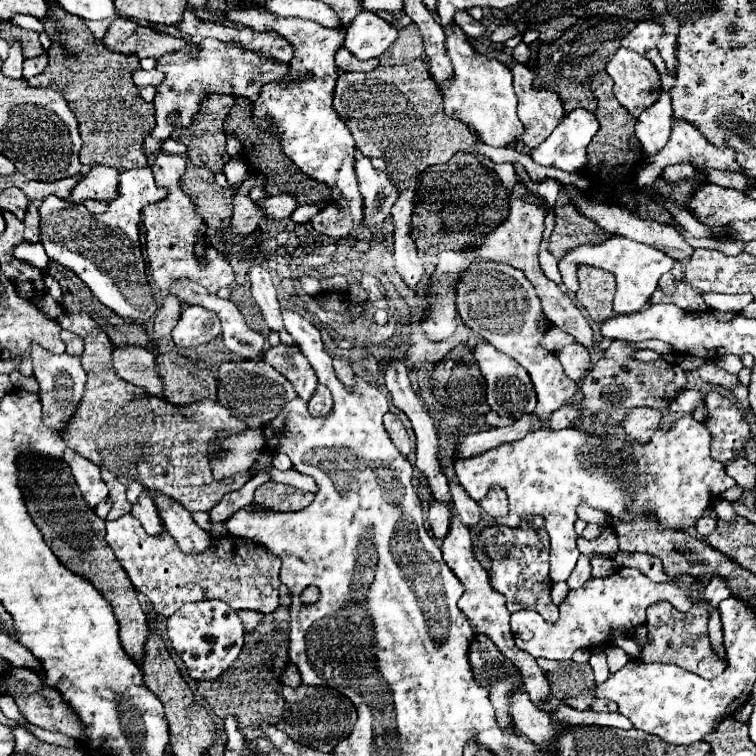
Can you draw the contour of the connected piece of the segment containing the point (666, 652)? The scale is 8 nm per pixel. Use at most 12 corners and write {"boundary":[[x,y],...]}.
{"boundary":[[712,577],[702,603],[680,613],[650,605],[644,663],[714,679],[726,663],[710,647],[712,609],[730,597]]}

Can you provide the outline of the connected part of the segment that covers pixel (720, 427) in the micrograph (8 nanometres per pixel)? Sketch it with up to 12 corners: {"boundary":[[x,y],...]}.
{"boundary":[[720,393],[706,397],[712,457],[736,459],[750,437],[744,415]]}

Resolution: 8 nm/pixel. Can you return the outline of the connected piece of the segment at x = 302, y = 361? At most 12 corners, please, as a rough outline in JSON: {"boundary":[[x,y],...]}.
{"boundary":[[300,349],[266,351],[264,361],[282,373],[302,401],[318,387],[314,369]]}

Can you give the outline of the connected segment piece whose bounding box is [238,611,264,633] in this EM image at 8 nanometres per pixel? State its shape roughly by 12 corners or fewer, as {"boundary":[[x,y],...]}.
{"boundary":[[238,611],[248,633],[262,621],[262,613]]}

